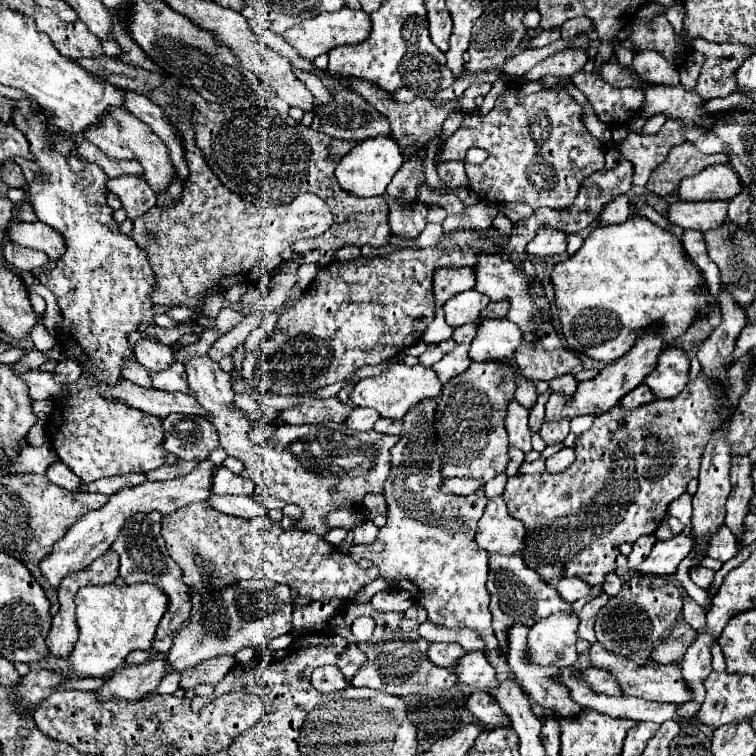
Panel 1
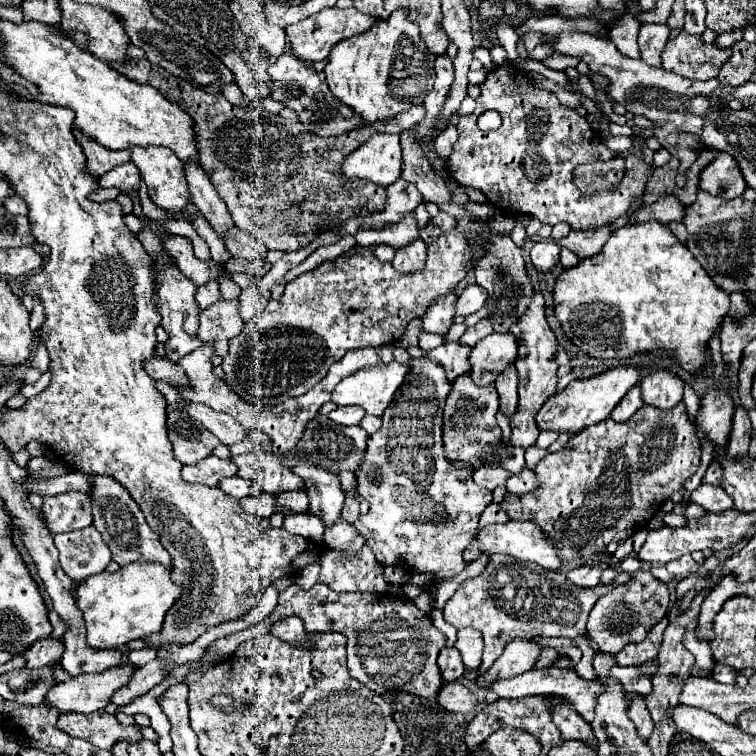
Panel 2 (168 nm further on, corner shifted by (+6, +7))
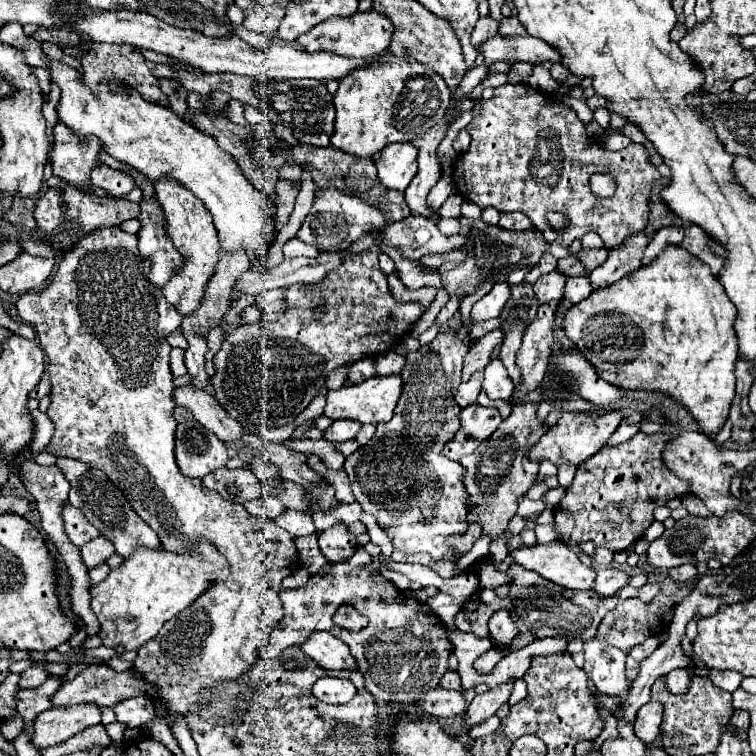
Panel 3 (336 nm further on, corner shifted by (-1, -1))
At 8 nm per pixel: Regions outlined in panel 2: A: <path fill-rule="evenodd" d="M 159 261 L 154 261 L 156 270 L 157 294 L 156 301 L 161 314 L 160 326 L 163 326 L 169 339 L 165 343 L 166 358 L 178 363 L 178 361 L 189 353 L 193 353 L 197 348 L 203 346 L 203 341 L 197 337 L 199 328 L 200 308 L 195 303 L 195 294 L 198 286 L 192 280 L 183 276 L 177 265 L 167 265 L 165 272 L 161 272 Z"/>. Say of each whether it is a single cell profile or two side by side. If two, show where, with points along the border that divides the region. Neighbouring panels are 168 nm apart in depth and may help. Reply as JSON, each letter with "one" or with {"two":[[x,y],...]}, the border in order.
{"A":"one"}

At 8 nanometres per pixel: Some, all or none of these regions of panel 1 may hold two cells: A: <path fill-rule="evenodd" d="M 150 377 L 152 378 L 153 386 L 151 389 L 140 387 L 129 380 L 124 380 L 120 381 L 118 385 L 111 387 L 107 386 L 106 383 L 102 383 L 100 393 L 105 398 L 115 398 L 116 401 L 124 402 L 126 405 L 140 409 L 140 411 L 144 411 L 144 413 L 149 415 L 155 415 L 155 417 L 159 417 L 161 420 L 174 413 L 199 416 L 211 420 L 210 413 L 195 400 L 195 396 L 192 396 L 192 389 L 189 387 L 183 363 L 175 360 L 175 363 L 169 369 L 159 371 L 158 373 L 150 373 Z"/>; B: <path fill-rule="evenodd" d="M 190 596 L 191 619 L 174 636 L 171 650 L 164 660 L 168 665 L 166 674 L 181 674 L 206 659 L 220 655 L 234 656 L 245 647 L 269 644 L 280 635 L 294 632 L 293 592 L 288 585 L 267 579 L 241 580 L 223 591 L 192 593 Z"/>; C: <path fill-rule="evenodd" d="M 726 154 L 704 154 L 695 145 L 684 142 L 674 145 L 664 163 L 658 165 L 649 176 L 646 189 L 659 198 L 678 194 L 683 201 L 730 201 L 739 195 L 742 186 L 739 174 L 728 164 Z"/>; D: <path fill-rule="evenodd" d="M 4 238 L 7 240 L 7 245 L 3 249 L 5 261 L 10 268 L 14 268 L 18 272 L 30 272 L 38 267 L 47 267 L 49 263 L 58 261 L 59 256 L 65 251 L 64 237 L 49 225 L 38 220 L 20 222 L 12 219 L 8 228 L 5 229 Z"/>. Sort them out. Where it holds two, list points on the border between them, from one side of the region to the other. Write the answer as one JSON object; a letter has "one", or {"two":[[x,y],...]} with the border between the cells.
{"A":{"two":[[153,388],[168,392],[179,391],[191,395]]},"B":"one","C":{"two":[[727,164],[717,163],[707,166],[691,176],[686,176],[679,184],[678,193]]},"D":{"two":[[7,242],[12,241],[34,250],[40,250],[51,261]]}}

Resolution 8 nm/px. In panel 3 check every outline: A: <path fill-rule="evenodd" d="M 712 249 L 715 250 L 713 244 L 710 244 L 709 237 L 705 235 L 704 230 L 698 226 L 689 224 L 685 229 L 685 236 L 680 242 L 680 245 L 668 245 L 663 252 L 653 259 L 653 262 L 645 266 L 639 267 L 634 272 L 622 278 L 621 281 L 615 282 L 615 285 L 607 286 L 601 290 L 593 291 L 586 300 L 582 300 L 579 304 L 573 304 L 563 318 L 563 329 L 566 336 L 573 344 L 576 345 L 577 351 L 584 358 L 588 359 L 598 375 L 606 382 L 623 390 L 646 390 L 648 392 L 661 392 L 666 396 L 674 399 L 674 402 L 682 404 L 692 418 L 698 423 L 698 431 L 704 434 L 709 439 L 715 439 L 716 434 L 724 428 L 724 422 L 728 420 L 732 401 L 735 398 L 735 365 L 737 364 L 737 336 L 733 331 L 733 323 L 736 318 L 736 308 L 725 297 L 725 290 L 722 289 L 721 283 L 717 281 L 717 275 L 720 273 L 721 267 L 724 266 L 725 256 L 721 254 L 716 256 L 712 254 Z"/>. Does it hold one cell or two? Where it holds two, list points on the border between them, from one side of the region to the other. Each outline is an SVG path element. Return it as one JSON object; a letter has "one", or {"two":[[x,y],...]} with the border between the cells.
{"A":{"two":[[679,246],[702,261],[716,276]]}}

